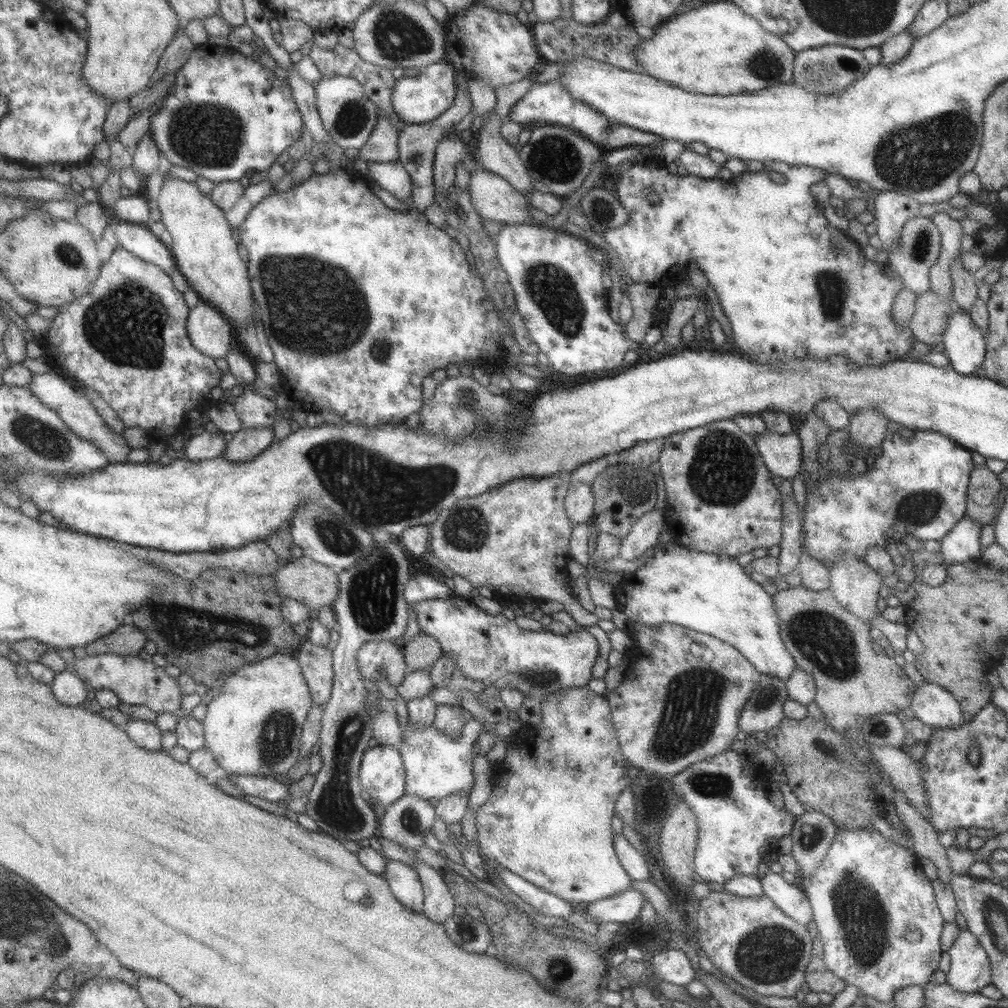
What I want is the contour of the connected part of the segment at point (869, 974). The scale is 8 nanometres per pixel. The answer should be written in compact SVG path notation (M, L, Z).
M873 829L837 831L821 865L813 871L813 876L799 885L812 909L825 967L847 985L857 986L860 995L889 1002L904 986L925 985L938 968L942 953L939 936L944 920L918 857L897 843L883 838Z

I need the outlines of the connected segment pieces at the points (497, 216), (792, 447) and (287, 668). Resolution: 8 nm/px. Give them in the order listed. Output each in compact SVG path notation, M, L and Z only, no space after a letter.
M477 168L470 175L466 189L471 204L480 218L502 222L504 225L511 224L506 214L511 210L513 187L506 180L488 170Z
M763 431L754 438L756 449L770 474L784 480L793 480L799 472L802 444L793 431L779 434Z
M275 653L244 664L205 703L204 748L227 775L284 776L296 765L302 726L312 705L297 659Z

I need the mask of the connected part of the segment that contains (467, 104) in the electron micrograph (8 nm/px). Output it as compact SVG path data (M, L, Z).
M457 87L456 91L449 105L449 108L434 118L431 122L425 124L411 124L407 123L400 128L397 138L397 159L401 161L403 168L409 173L411 177L411 196L414 208L423 212L427 210L428 206L434 203L434 190L432 185L432 164L434 161L434 150L437 142L441 139L447 138L449 131L455 126L471 108L471 99L468 94Z

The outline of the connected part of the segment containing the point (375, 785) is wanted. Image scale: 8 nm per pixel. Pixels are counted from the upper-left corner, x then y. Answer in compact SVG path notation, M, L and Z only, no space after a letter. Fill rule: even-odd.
M373 744L363 751L358 782L371 794L378 811L403 796L404 776L402 756L397 747Z

